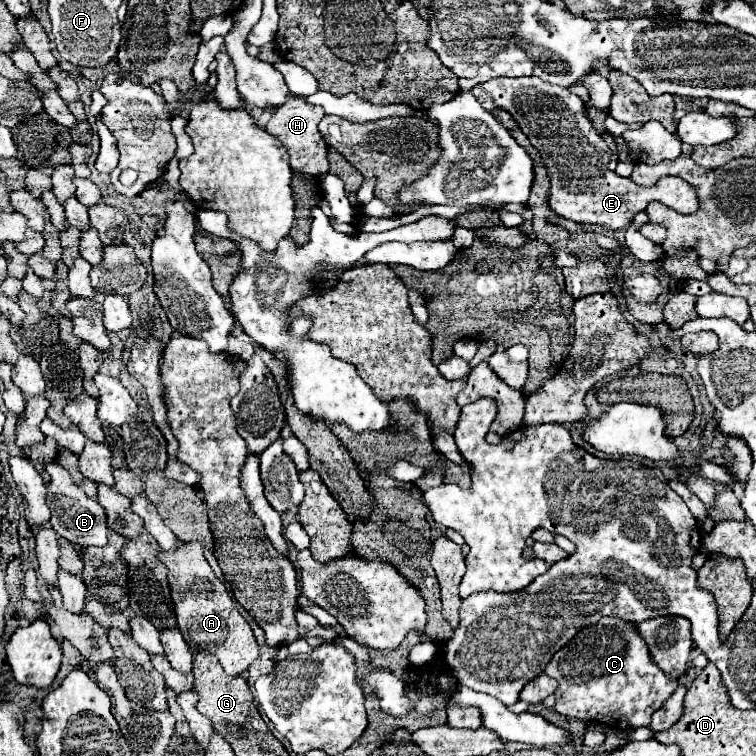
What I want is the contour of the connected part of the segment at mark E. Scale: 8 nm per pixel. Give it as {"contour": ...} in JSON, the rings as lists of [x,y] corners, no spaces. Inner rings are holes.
{"contour":[[[496,78],[482,84],[492,94],[494,104],[512,114],[532,146],[542,154],[552,180],[548,204],[564,218],[574,222],[604,224],[610,230],[624,228],[636,212],[646,210],[652,200],[666,204],[666,178],[652,188],[638,186],[632,178],[622,178],[608,170],[610,148],[602,134],[584,116],[584,102],[566,88],[552,86],[540,78]]]}

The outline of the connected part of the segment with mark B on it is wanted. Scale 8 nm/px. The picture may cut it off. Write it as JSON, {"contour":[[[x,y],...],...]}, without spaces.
{"contour":[[[48,464],[46,472],[50,474],[50,484],[48,484],[48,506],[52,510],[52,528],[56,534],[60,534],[62,538],[70,540],[72,544],[80,546],[80,548],[88,548],[88,546],[104,546],[108,542],[108,524],[106,524],[106,512],[104,508],[98,504],[98,500],[88,498],[86,492],[82,488],[78,488],[70,474],[60,468],[60,464]]]}

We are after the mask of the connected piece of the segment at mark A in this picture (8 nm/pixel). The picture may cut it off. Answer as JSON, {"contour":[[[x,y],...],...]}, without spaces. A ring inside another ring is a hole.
{"contour":[[[180,544],[176,552],[160,552],[158,556],[168,566],[168,582],[176,608],[178,628],[184,640],[194,650],[206,650],[214,654],[228,676],[240,676],[258,658],[258,644],[250,630],[250,624],[238,612],[236,600],[222,580],[216,578],[208,560],[204,558],[202,544]]]}

